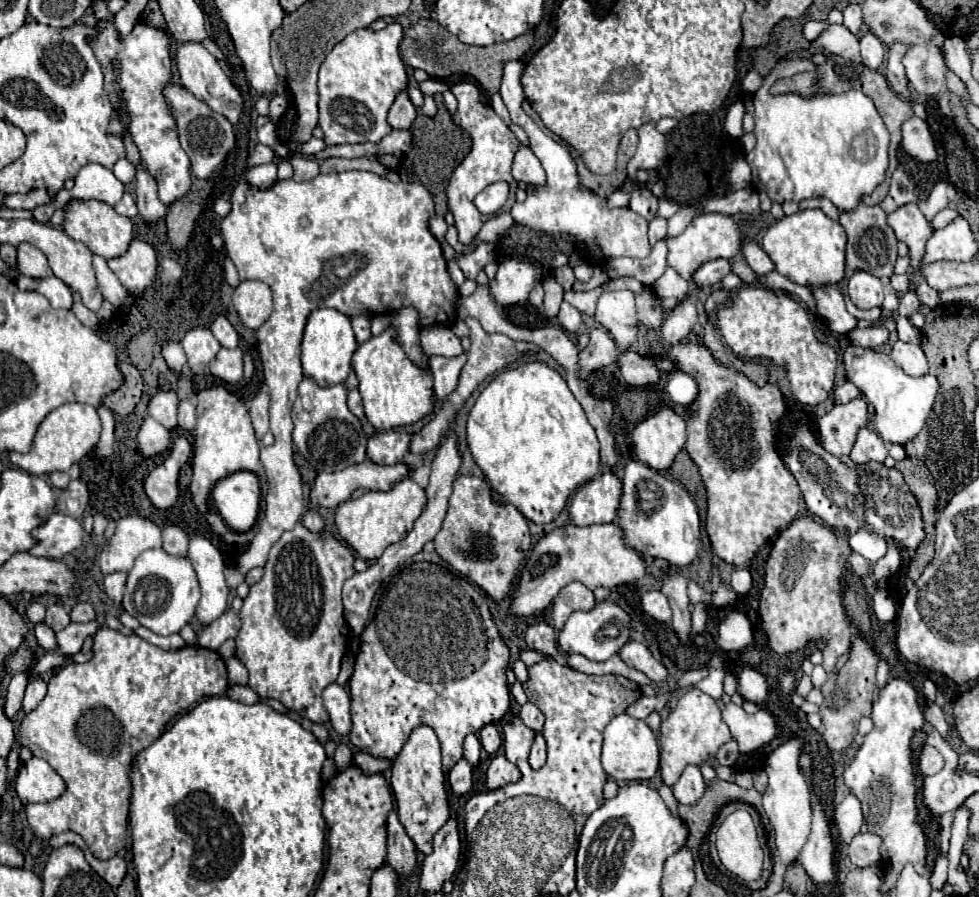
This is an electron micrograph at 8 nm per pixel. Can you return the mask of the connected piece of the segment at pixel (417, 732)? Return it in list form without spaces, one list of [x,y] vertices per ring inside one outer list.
[[[419,725],[411,731],[391,769],[391,789],[397,801],[399,821],[407,835],[413,839],[417,851],[429,855],[433,851],[433,837],[449,819],[449,801],[445,787],[445,773],[441,769],[441,747],[435,731],[427,725]]]

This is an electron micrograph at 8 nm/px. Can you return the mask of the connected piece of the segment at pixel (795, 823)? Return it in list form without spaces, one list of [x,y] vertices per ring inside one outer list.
[[[791,737],[785,742],[785,745],[777,747],[765,761],[765,771],[769,775],[769,787],[763,793],[763,807],[771,821],[775,843],[777,843],[779,855],[785,865],[793,863],[799,857],[799,851],[811,829],[809,789],[803,779],[803,773],[799,771],[799,753],[801,753],[801,741],[797,737]]]

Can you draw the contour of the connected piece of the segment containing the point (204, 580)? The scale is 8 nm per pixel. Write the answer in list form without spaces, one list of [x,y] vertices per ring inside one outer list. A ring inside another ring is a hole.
[[[191,535],[189,539],[189,553],[187,557],[191,559],[199,585],[201,585],[201,601],[197,607],[197,619],[203,625],[209,625],[215,617],[225,613],[227,599],[229,599],[229,589],[225,585],[223,577],[223,555],[221,551],[205,537],[205,535]]]

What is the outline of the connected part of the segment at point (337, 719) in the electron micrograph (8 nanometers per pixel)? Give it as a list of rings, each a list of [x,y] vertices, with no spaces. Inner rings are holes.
[[[337,683],[329,685],[323,691],[323,703],[329,711],[331,725],[339,735],[349,735],[351,733],[351,715],[349,715],[349,695],[343,687]]]

